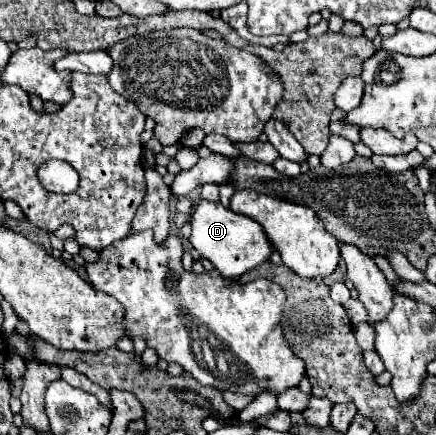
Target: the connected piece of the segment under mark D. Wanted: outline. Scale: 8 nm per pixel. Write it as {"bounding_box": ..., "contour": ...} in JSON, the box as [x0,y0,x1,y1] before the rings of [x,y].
{"bounding_box":[189,200,275,278],"contour":[[[199,200],[195,204],[191,228],[193,230],[191,230],[189,242],[193,244],[193,248],[227,278],[239,278],[241,274],[257,268],[259,264],[267,262],[275,250],[269,238],[263,234],[265,230],[255,220],[249,220],[243,214],[223,208],[221,202]]]}

